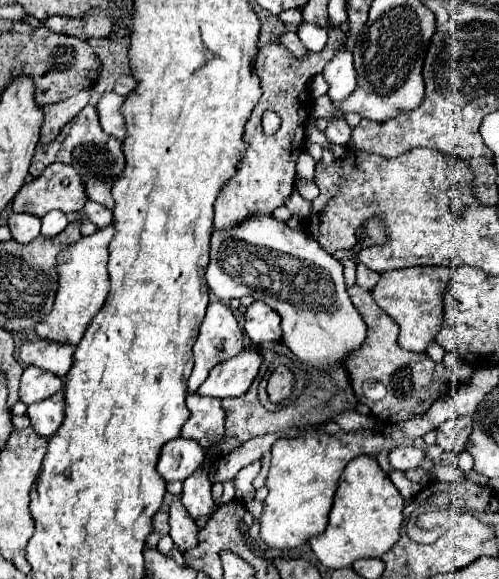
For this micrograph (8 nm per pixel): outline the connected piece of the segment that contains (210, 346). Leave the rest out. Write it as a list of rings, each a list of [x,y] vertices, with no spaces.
[[[216,300],[216,302],[210,302],[210,304],[208,304],[208,310],[206,310],[206,316],[204,316],[204,322],[202,322],[202,326],[200,326],[200,336],[198,336],[196,344],[194,344],[194,362],[196,362],[196,364],[194,364],[192,376],[190,376],[190,380],[188,380],[188,390],[190,390],[190,392],[198,390],[198,386],[206,380],[208,372],[210,372],[216,364],[220,364],[220,362],[228,360],[228,358],[240,354],[242,348],[244,348],[244,332],[242,332],[242,328],[238,326],[238,320],[234,318],[232,310],[230,310],[226,304],[218,302],[218,300]]]

